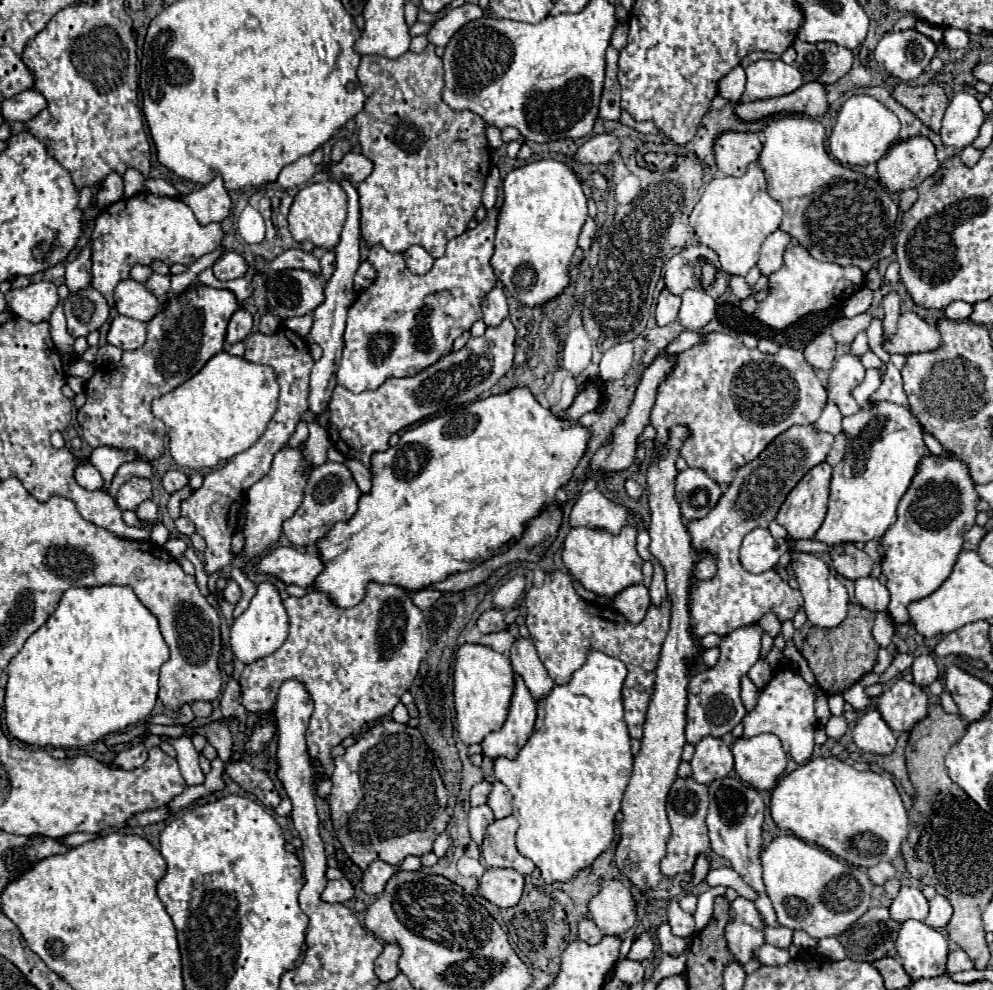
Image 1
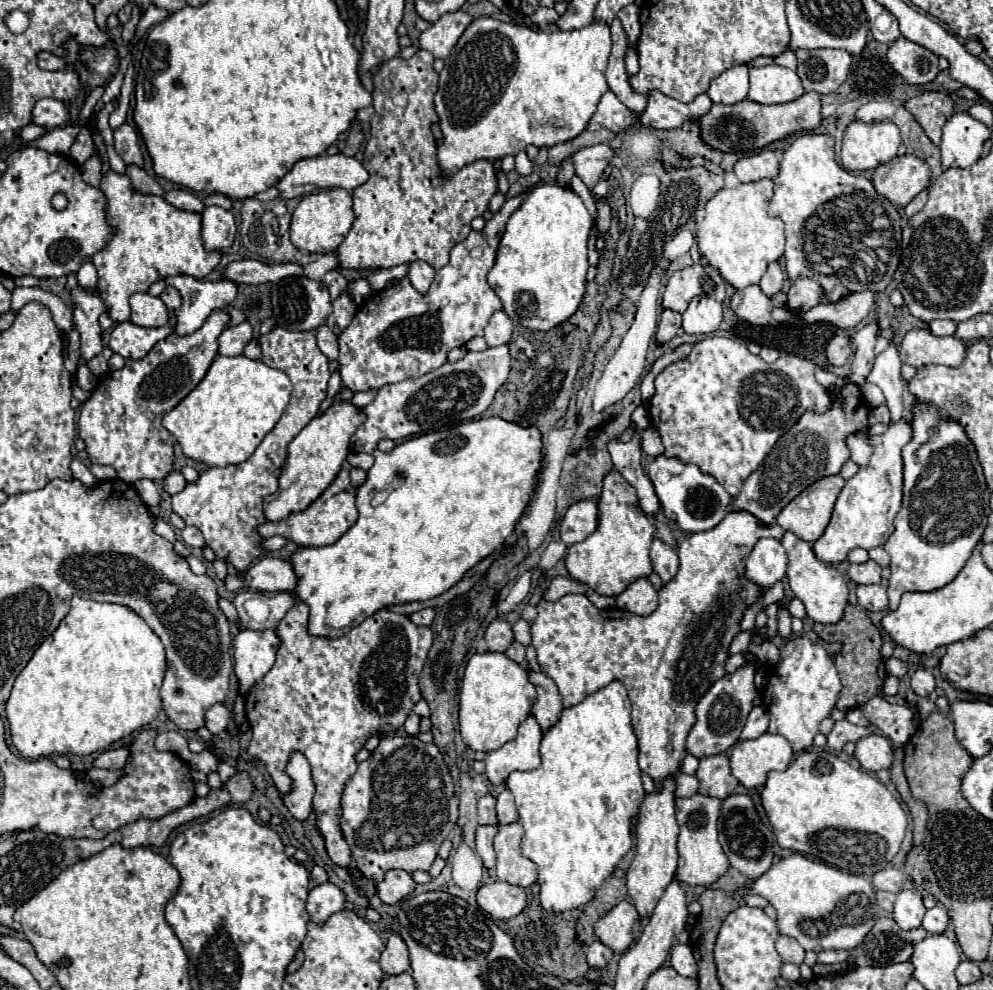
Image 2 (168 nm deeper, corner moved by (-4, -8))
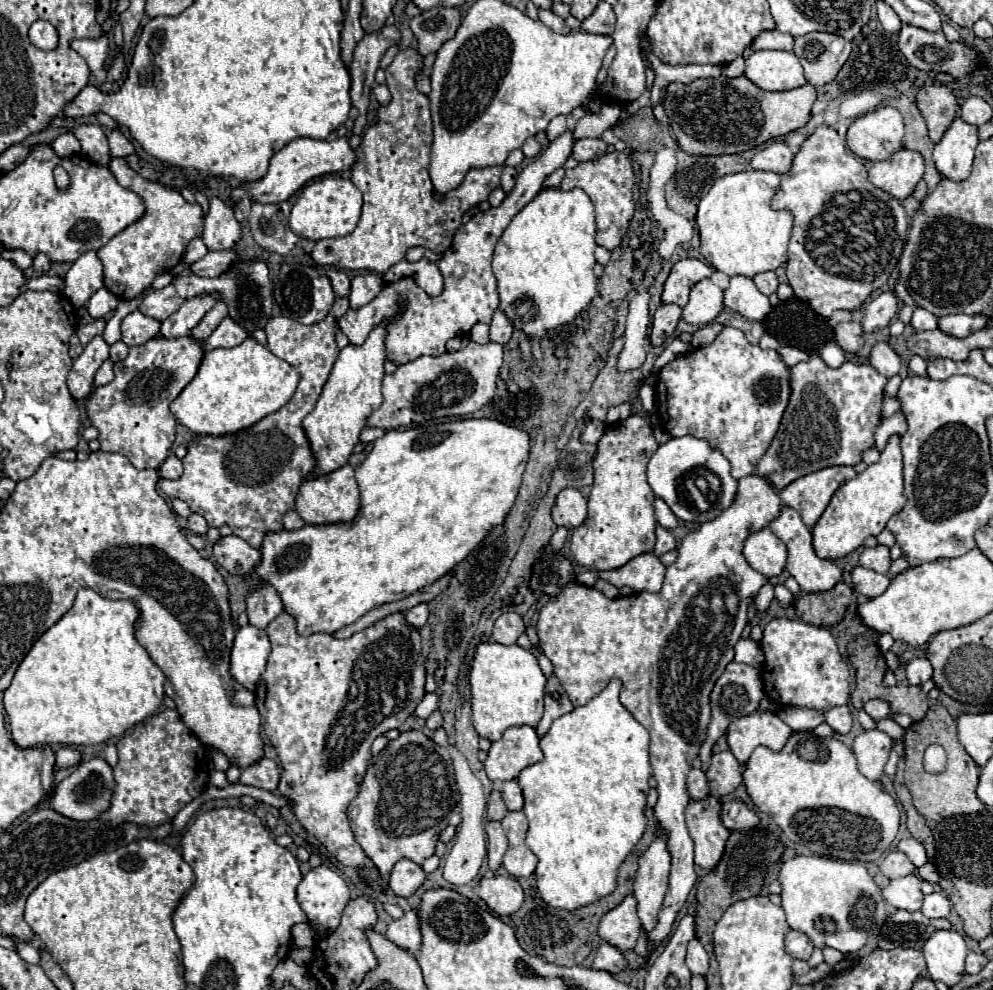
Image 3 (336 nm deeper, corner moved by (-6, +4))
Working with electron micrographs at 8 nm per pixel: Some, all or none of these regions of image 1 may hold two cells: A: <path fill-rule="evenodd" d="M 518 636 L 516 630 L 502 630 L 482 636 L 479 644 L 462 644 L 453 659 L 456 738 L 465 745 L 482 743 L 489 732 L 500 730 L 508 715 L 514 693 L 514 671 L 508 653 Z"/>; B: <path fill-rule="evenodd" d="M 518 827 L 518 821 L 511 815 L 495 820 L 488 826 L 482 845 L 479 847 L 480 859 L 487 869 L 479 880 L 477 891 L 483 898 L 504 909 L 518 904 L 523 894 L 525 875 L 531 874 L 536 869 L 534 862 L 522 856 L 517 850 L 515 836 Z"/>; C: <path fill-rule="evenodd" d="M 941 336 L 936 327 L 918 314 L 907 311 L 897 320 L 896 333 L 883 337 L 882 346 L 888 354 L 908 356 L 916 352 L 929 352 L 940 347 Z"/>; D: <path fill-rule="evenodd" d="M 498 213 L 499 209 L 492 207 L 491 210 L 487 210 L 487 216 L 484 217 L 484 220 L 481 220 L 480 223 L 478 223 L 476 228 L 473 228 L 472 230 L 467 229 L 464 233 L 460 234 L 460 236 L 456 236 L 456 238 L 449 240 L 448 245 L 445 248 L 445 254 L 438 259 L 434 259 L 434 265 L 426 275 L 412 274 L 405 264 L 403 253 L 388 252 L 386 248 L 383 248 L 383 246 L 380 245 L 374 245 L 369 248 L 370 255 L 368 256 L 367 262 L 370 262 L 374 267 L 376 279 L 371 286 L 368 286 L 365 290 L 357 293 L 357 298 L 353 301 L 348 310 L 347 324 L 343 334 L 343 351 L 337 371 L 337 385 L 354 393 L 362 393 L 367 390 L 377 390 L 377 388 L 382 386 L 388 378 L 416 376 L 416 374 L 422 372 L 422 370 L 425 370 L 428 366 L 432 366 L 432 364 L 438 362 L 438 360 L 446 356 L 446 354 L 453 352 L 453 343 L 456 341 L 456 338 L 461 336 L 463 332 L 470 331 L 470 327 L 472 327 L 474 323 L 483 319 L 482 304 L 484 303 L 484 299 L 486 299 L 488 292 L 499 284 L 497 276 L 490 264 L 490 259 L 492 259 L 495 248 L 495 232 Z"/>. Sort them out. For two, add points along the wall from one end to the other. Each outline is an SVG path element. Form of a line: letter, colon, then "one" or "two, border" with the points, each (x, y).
A: two, border (480, 643), (494, 649), (507, 654)
B: two, border (487, 867), (509, 867), (524, 875)
C: one
D: one

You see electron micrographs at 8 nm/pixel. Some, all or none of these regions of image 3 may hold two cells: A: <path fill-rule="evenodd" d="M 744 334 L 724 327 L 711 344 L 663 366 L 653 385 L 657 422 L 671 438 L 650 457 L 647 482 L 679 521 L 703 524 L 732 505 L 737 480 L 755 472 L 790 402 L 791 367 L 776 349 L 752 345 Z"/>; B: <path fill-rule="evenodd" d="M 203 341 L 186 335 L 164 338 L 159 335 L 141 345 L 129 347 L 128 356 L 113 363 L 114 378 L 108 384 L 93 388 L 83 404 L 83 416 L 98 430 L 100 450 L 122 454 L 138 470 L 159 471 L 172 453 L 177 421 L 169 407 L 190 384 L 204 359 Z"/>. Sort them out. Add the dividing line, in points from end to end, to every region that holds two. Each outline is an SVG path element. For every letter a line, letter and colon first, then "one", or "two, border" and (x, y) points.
A: two, border (671, 437), (688, 434), (703, 438), (725, 457), (730, 465), (729, 473), (736, 480)
B: one

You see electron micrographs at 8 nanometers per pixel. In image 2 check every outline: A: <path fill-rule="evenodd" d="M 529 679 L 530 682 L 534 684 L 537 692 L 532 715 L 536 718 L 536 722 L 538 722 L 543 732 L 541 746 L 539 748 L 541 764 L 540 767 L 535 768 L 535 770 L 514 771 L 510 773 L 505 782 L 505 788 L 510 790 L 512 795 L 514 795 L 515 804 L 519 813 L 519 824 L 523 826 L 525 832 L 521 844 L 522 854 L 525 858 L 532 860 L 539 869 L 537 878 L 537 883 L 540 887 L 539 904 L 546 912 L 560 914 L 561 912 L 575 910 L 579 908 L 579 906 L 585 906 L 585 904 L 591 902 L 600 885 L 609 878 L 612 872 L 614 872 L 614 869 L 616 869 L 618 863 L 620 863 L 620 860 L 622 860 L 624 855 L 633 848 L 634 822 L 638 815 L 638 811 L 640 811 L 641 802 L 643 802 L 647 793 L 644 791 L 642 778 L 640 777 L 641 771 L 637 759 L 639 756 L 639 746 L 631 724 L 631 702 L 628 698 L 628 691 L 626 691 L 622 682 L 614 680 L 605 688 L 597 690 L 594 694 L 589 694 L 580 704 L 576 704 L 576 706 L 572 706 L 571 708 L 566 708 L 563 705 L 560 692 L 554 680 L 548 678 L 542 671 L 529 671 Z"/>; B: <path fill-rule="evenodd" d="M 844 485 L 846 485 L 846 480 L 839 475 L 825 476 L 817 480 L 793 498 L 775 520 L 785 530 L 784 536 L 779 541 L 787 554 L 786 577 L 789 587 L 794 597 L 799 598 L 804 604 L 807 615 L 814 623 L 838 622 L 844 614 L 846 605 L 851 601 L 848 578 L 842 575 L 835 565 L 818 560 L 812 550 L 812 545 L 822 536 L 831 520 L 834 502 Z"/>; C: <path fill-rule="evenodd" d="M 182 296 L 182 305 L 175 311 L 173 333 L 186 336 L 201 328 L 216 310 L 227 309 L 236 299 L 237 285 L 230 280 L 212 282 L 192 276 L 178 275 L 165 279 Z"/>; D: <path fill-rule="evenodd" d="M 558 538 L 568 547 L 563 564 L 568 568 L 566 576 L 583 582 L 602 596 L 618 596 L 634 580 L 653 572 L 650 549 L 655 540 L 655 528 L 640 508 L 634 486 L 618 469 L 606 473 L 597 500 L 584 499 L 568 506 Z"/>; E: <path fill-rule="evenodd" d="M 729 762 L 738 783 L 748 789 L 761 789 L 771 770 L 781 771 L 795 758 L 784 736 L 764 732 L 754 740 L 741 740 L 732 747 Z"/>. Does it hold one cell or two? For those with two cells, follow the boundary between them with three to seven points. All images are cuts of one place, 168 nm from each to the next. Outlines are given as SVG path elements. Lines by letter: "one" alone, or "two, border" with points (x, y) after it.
A: two, border (565, 707), (561, 711), (559, 719), (543, 733)
B: two, border (785, 531), (792, 531), (811, 545)
C: one
D: two, border (596, 500), (598, 514), (595, 528), (584, 539), (572, 543), (568, 547)
E: one

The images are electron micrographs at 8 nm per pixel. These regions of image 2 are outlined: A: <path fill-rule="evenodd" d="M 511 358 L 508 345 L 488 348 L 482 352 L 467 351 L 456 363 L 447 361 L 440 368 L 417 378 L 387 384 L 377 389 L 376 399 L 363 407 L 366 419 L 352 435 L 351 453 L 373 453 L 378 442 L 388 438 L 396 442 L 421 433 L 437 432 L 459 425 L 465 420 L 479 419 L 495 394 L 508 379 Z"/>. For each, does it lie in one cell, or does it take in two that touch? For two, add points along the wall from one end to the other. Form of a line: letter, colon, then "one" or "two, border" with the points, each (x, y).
A: one

